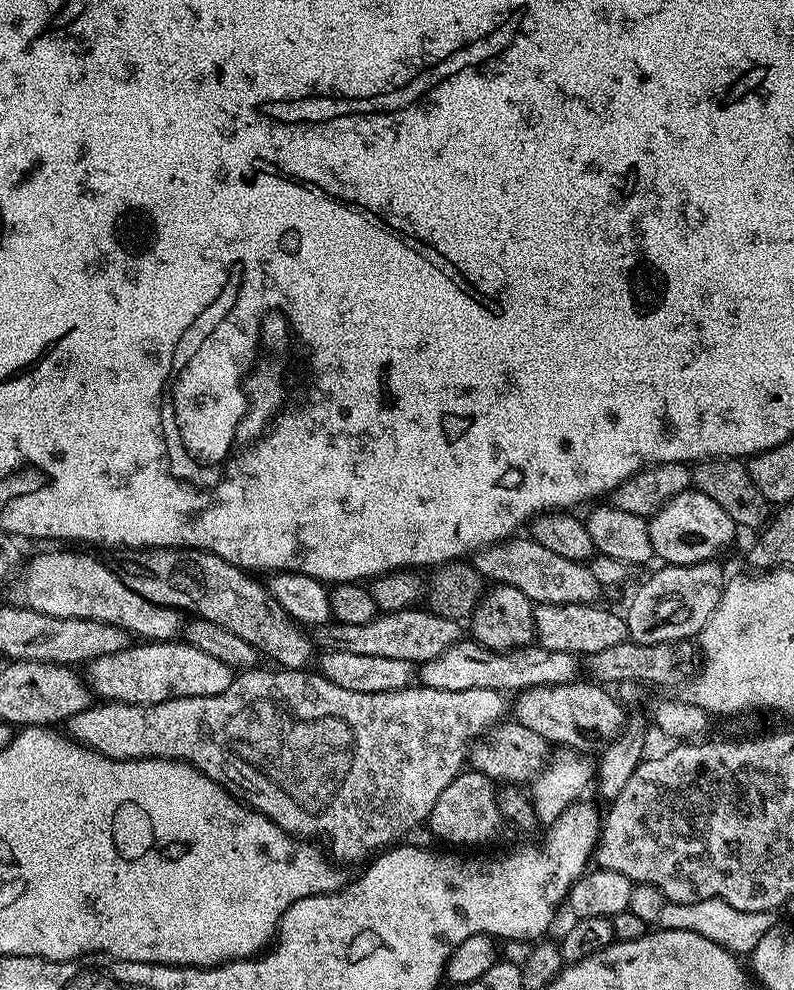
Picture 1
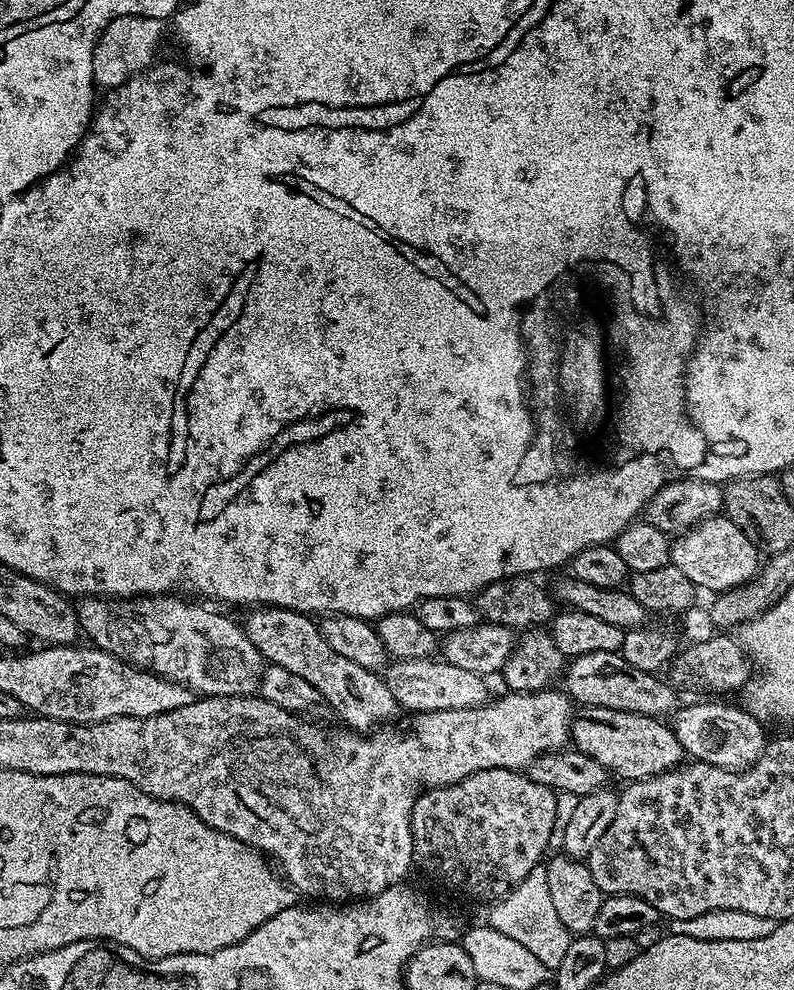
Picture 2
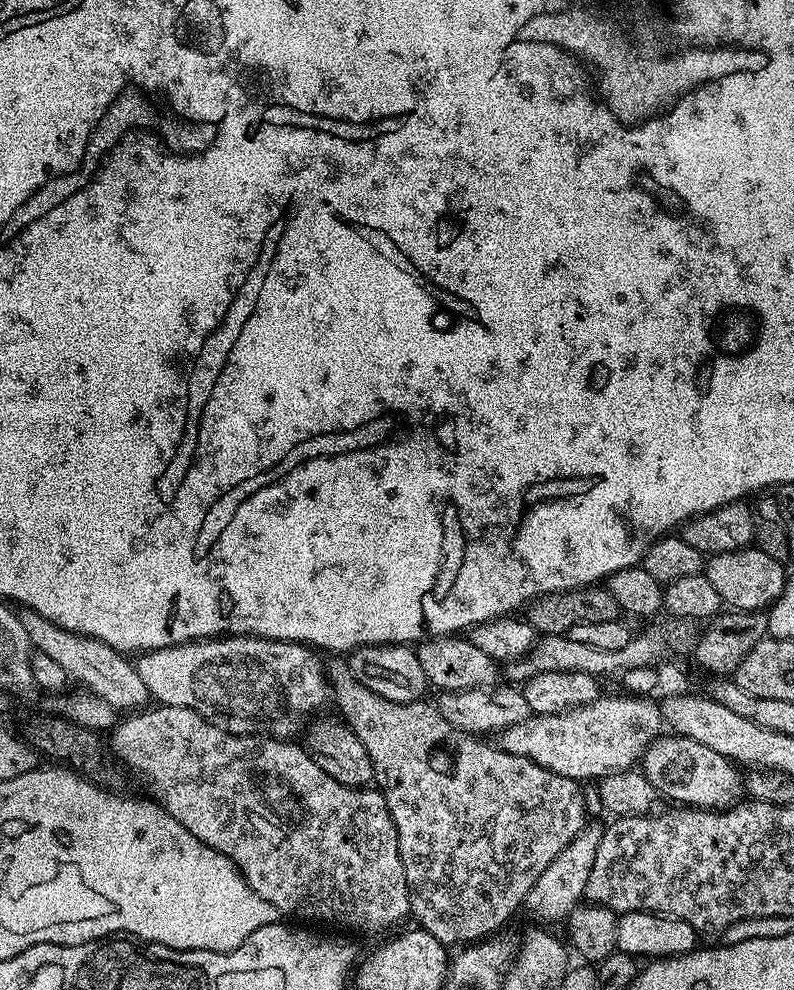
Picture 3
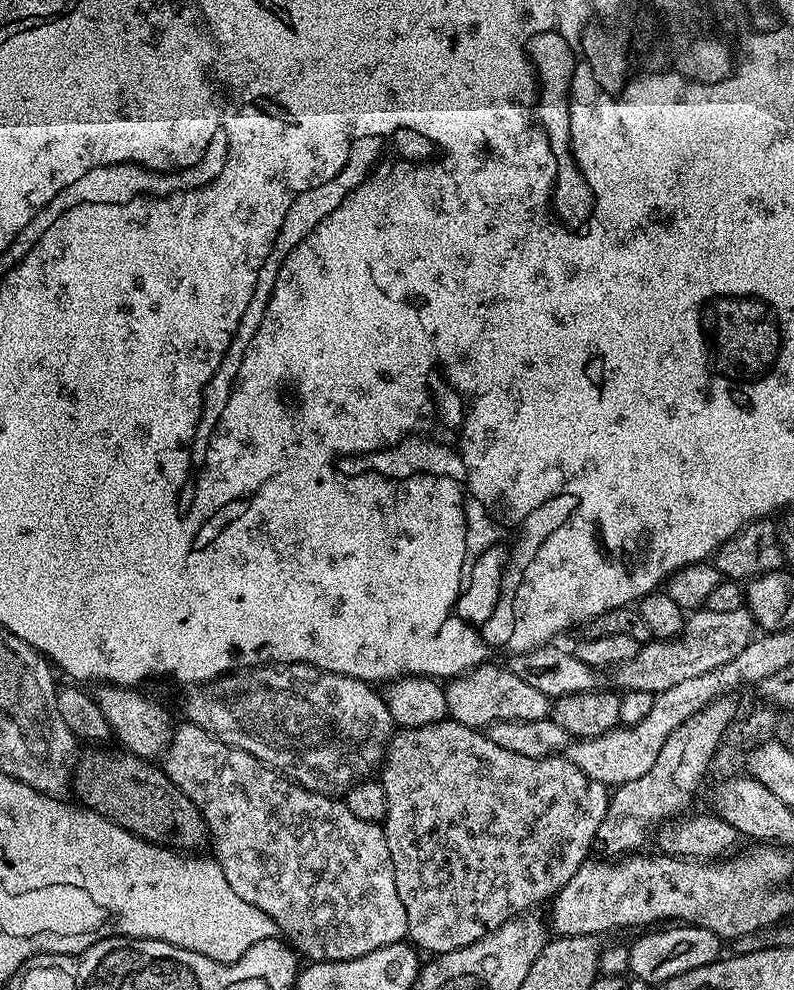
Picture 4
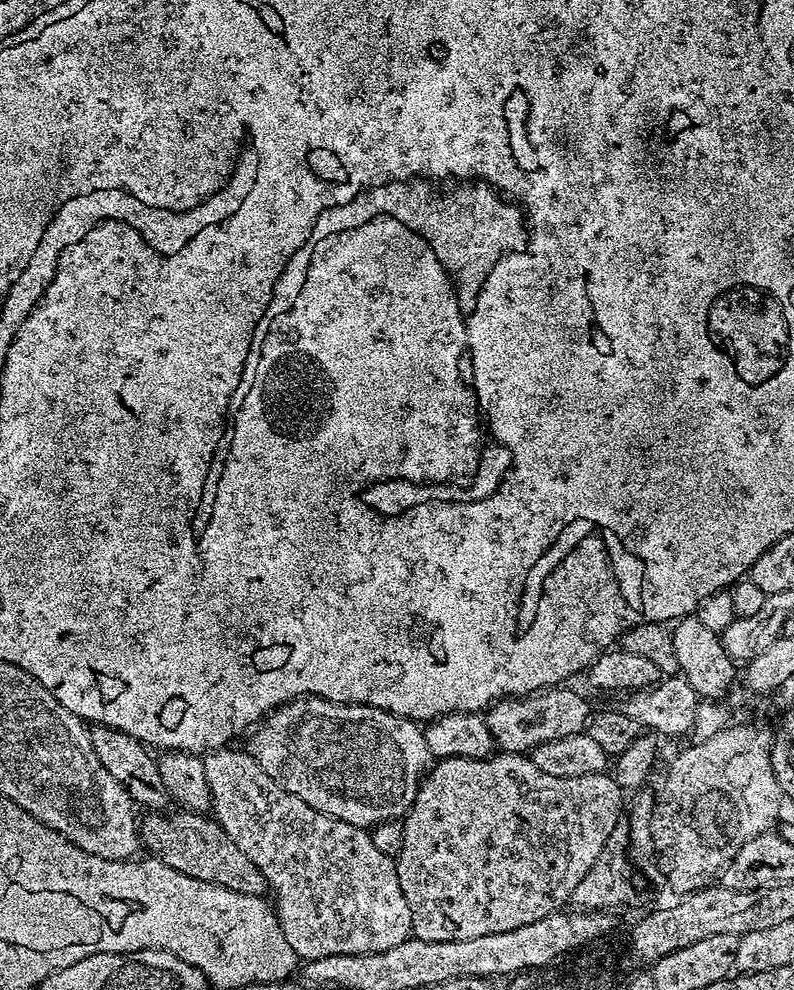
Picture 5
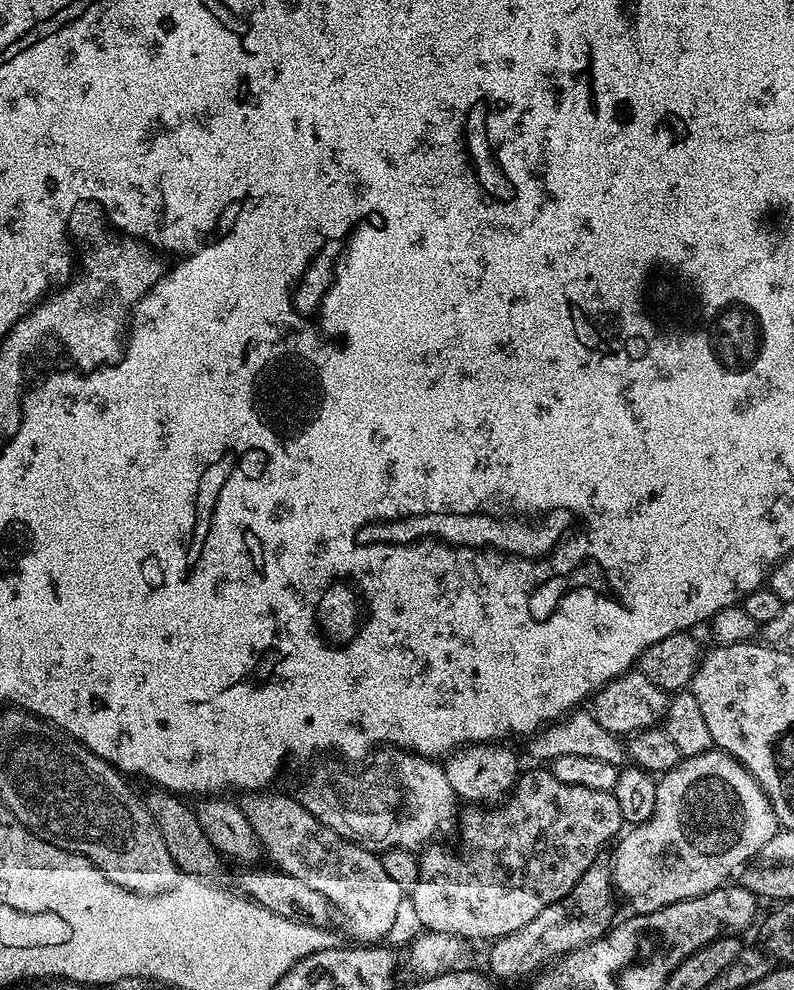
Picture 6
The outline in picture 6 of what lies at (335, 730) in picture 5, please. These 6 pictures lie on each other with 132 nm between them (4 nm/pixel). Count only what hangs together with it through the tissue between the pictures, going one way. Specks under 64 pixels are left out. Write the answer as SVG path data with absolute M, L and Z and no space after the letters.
M384 746L379 749L371 757L370 762L365 763L357 772L351 772L351 767L340 766L344 768L320 768L312 776L312 781L304 788L304 796L302 795L302 803L304 807L310 810L310 814L314 814L314 818L318 818L330 830L334 830L340 835L340 839L347 840L354 844L363 844L369 850L387 850L390 848L406 848L409 850L420 850L425 846L433 843L443 832L448 832L457 827L458 824L458 797L456 792L450 786L450 781L446 778L443 767L435 759L419 754L413 754L402 748L394 748Z

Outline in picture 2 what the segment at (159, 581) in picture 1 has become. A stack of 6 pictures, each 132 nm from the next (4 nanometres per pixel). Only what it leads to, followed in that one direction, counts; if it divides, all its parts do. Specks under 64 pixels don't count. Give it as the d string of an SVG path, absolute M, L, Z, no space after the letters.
M256 606L249 612L252 613L242 620L242 627L265 661L282 666L282 670L290 670L290 674L298 674L298 678L310 682L310 686L322 694L325 705L331 711L333 708L351 731L368 734L395 721L392 719L398 713L398 705L383 677L337 654L330 642L326 642L319 623L311 615L267 606Z

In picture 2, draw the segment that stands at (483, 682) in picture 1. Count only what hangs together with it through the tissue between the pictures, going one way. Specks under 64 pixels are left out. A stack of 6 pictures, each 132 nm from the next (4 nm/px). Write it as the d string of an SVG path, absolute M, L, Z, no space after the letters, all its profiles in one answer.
M619 652L582 654L567 661L562 673L562 691L569 700L584 708L622 710L664 718L675 713L678 708L677 689L667 679L664 681L660 678L646 670L634 670L634 666L630 666L630 662L626 662L626 658Z

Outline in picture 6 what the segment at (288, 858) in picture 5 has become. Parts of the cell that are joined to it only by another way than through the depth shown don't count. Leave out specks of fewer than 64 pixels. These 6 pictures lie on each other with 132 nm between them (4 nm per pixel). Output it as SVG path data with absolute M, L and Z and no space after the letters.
M252 790L242 800L242 807L254 834L260 840L261 849L271 863L286 874L306 882L332 903L344 928L356 942L380 942L394 926L398 906L406 899L405 889L400 887L382 866L380 856L363 844L340 839L299 799L291 800L273 790Z

